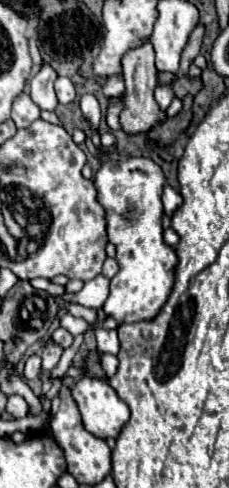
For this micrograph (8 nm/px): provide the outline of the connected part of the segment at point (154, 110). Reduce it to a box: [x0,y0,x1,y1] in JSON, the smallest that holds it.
[120,41,166,135]

